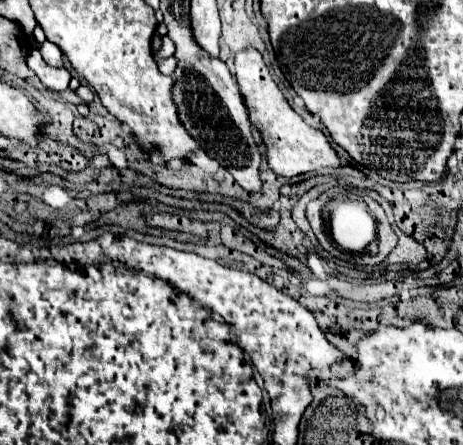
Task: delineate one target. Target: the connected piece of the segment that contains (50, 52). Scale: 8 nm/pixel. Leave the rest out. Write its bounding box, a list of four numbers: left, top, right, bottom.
[38,40,62,66]

